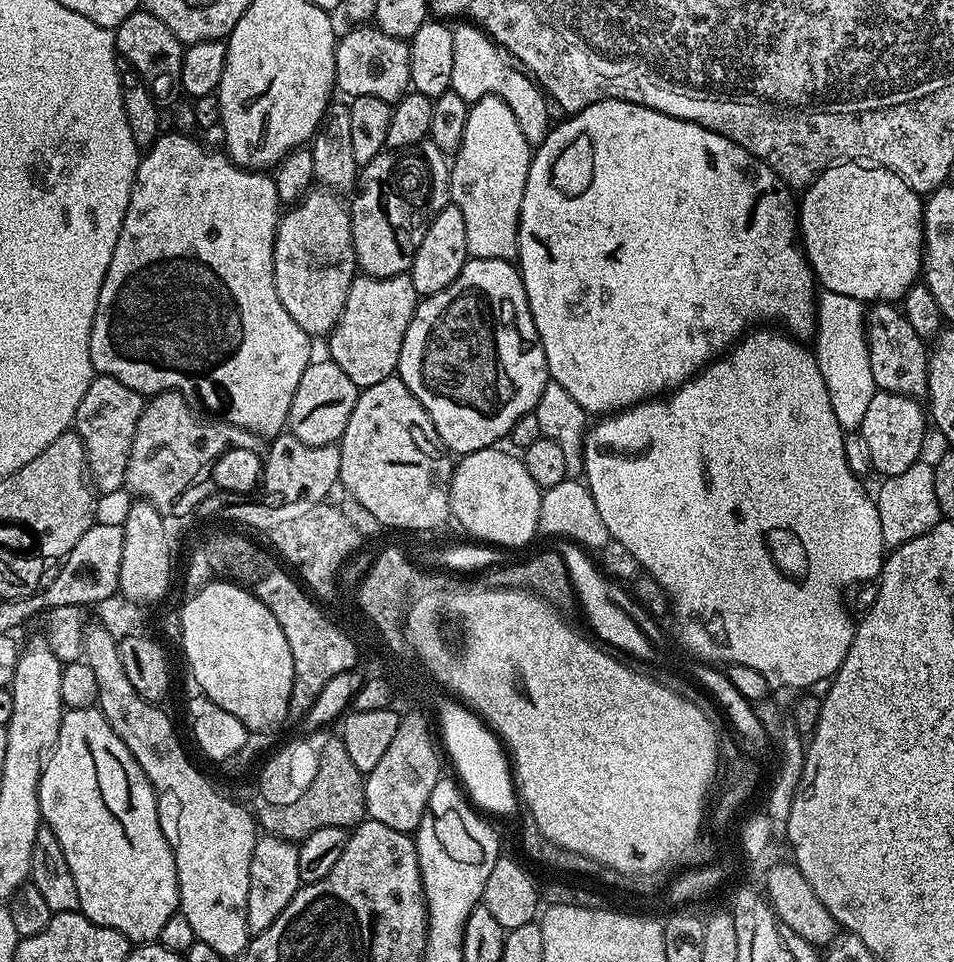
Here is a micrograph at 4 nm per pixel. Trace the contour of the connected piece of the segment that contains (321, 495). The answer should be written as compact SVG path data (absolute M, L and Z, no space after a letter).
M281 434L271 444L268 458L263 461L262 488L280 492L285 505L319 504L331 497L332 487L337 487L340 479L340 450L336 444L306 446L291 434Z

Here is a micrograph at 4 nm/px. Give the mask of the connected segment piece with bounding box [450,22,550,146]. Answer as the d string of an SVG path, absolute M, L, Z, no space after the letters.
M460 22L452 28L454 34L454 67L450 70L451 91L458 94L470 106L487 96L497 96L510 106L522 134L526 134L528 143L538 146L550 131L548 124L548 104L545 93L539 84L521 70L510 59L507 52L489 38L477 24Z

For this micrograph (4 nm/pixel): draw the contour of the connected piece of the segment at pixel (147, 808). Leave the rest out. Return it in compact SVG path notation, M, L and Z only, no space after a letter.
M99 707L69 708L58 730L58 742L44 762L38 786L40 815L54 834L78 890L79 911L90 922L118 930L133 945L159 941L162 926L180 906L180 887L170 842L158 822L158 806L152 784L142 766L114 734Z

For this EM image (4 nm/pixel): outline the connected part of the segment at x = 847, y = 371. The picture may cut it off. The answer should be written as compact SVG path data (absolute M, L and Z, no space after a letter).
M819 293L814 355L830 394L830 406L834 406L834 418L838 418L838 426L842 426L845 433L855 433L862 426L870 400L878 391L874 373L870 370L870 350L864 333L865 315L866 308L861 301L846 298L846 294Z

